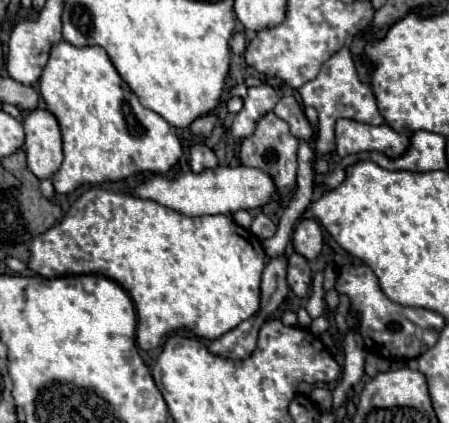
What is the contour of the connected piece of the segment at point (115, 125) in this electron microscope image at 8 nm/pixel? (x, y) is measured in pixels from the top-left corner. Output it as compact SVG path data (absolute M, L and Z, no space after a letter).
M68 41L56 43L50 49L50 57L38 85L48 111L58 119L58 125L62 129L64 163L60 171L52 177L56 193L72 193L84 183L120 181L136 173L162 175L168 173L168 169L176 165L182 157L180 139L174 135L168 121L158 113L142 107L136 93L122 81L102 47L74 47Z

